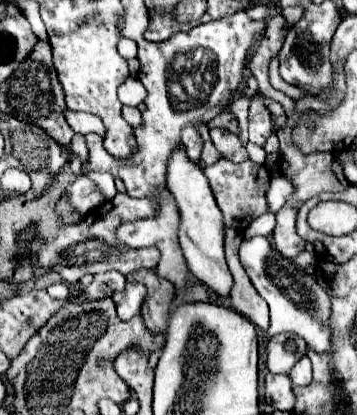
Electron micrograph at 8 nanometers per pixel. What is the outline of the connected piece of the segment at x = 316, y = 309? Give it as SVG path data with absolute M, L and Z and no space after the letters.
M265 236L243 240L239 248L239 258L257 294L267 302L271 310L271 326L267 334L275 336L281 332L291 332L301 336L307 342L307 348L311 348L313 352L317 354L329 352L331 350L331 334L329 334L331 302L327 290L317 282L317 278L313 274L305 274L299 266L293 264L293 260L277 252L271 246L269 238Z

